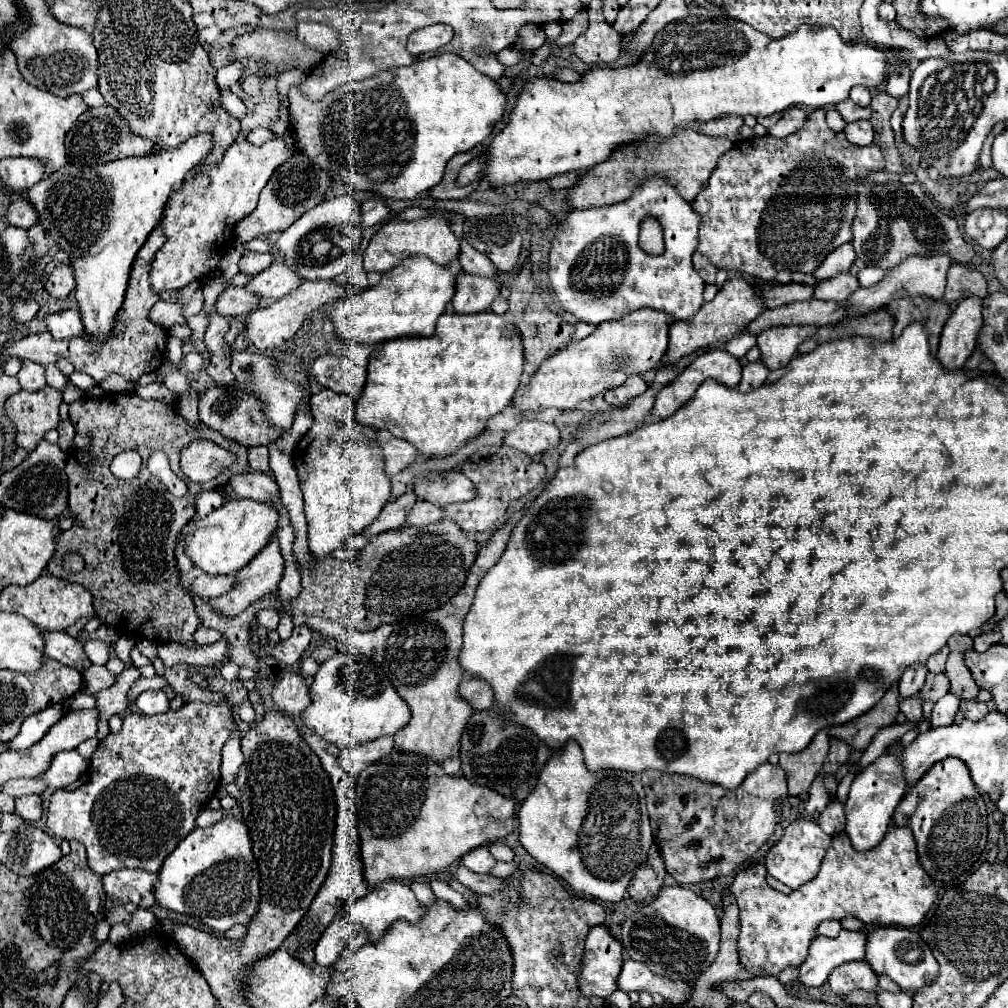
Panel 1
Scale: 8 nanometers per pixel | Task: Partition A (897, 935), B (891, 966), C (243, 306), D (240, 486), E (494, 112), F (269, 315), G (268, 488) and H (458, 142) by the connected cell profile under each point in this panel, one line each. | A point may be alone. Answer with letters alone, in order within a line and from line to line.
A B
C
D G
E H
F

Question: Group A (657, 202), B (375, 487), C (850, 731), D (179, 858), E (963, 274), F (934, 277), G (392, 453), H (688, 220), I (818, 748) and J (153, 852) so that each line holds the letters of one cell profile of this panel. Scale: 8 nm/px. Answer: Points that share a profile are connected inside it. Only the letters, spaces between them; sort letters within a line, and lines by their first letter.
A H
B
C
D
E
F
G
I
J

